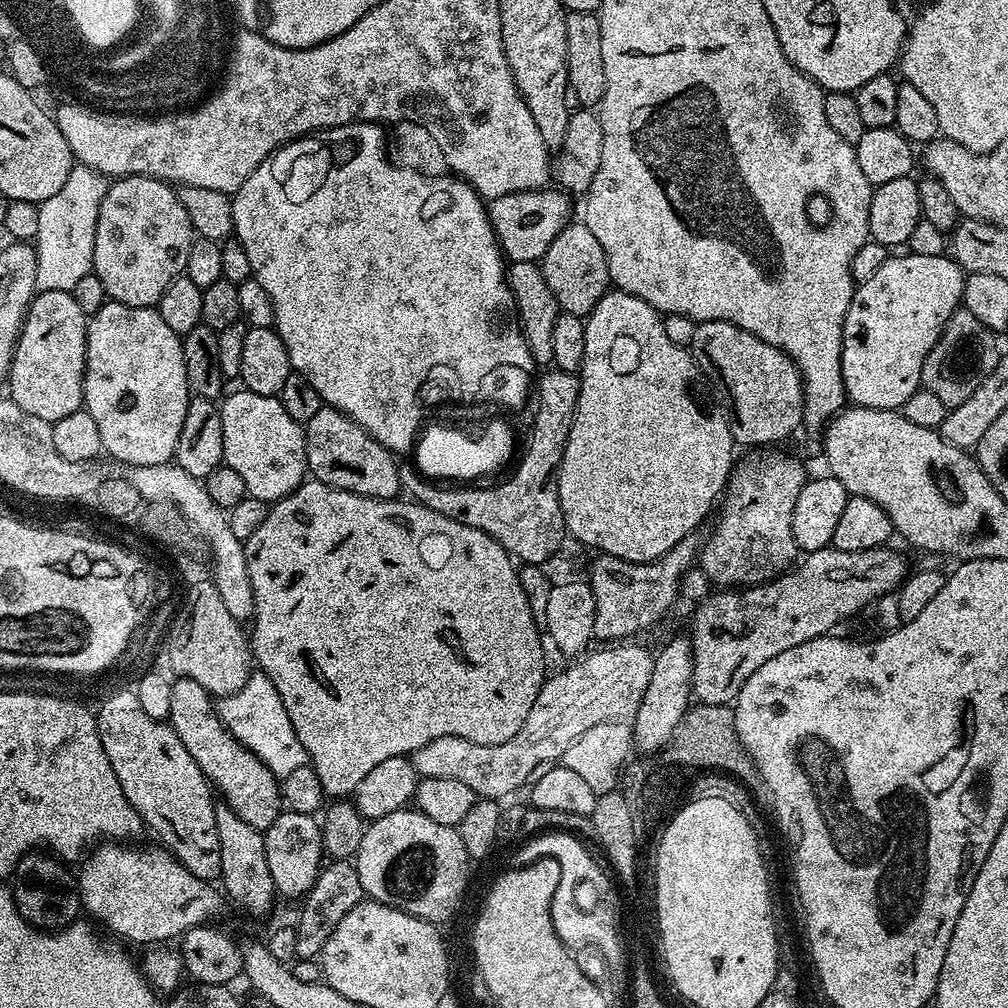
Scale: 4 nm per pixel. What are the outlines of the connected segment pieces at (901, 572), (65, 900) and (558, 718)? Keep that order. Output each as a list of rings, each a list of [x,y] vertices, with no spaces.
[[[829,546],[817,552],[807,553],[791,571],[783,576],[777,576],[774,580],[769,580],[762,584],[744,586],[739,590],[720,590],[715,594],[709,595],[708,599],[697,607],[700,609],[696,612],[696,621],[692,624],[692,632],[690,631],[693,658],[692,690],[695,699],[701,704],[731,705],[735,701],[736,695],[742,690],[746,678],[750,678],[750,674],[754,674],[754,670],[758,670],[758,666],[762,666],[765,662],[770,662],[770,658],[775,658],[777,654],[783,654],[784,651],[790,650],[794,646],[802,646],[802,642],[810,642],[819,636],[829,635],[833,630],[839,629],[836,627],[843,620],[848,620],[855,612],[862,611],[868,603],[869,607],[877,598],[895,593],[904,582],[906,569],[904,569],[903,558],[898,553],[891,552],[890,549],[891,547],[885,546],[883,548],[862,550],[861,552],[843,552],[842,550]]]
[[[33,850],[24,855],[13,872],[12,893],[15,898],[16,908],[22,914],[25,921],[41,930],[54,930],[67,927],[75,923],[81,913],[79,891],[69,878],[64,875],[64,867],[51,855]]]
[[[636,642],[600,646],[597,652],[589,651],[569,663],[572,664],[569,668],[553,676],[551,673],[541,686],[538,698],[534,698],[534,706],[530,706],[530,714],[526,714],[522,730],[518,730],[510,742],[486,746],[457,736],[426,742],[426,746],[410,757],[417,777],[454,778],[470,786],[477,797],[501,798],[518,791],[524,783],[525,787],[541,766],[551,765],[563,758],[569,746],[578,742],[590,726],[615,720],[631,721],[650,683],[654,659],[652,652],[648,653],[642,645],[632,643]]]

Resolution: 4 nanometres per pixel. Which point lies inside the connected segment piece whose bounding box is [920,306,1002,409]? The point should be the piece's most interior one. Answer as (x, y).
(967, 350)

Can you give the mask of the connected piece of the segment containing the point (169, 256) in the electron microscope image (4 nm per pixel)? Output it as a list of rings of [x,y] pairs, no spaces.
[[[122,176],[109,183],[106,198],[102,198],[102,206],[98,210],[92,271],[102,282],[109,301],[135,308],[150,308],[159,305],[162,294],[166,294],[174,278],[184,275],[193,239],[190,217],[171,183],[155,176]]]

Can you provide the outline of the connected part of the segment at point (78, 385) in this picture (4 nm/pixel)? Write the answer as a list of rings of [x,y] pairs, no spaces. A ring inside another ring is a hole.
[[[46,290],[37,292],[33,297],[16,340],[6,381],[7,395],[15,404],[22,406],[26,414],[34,414],[34,418],[42,418],[53,425],[69,414],[81,411],[84,402],[84,367],[88,361],[88,322],[89,317],[82,306],[78,306],[71,291]]]

